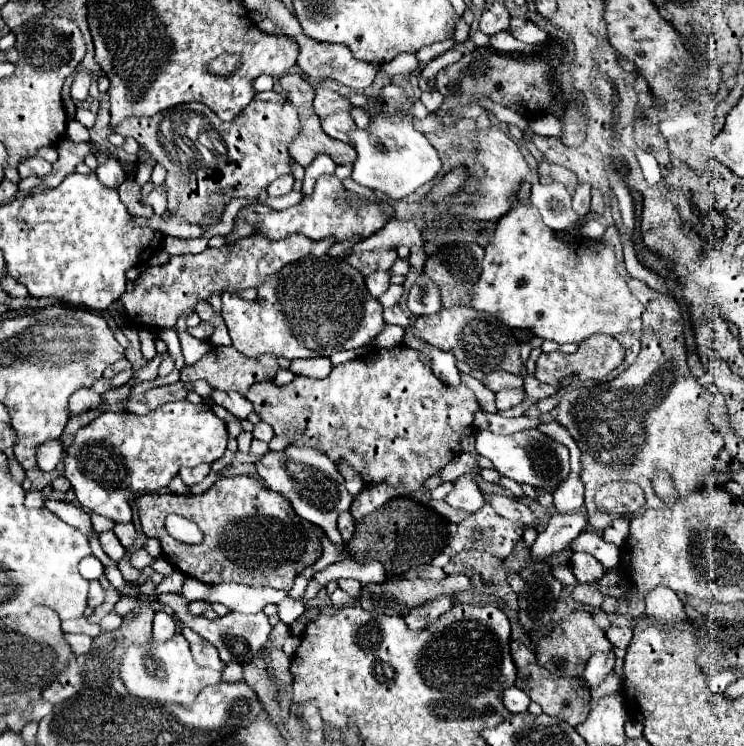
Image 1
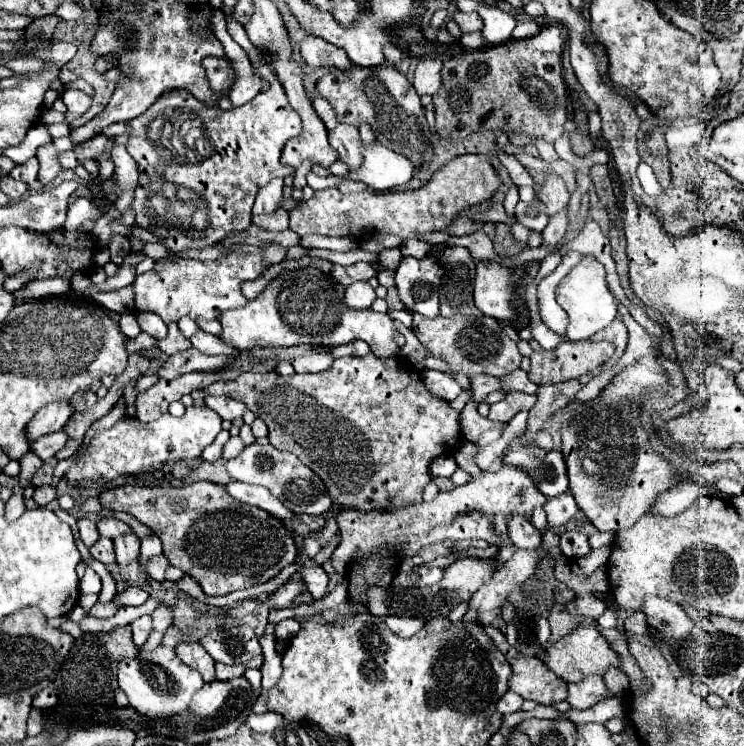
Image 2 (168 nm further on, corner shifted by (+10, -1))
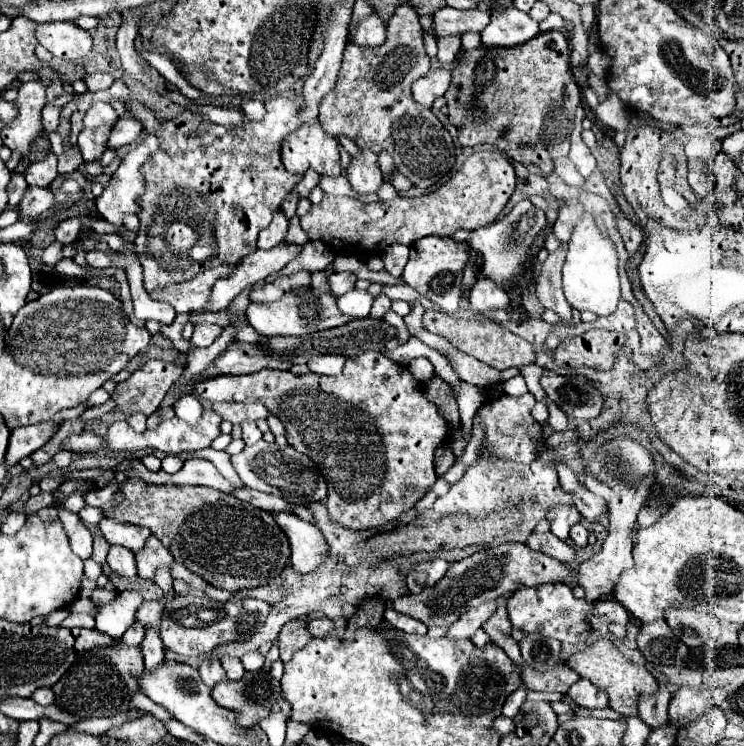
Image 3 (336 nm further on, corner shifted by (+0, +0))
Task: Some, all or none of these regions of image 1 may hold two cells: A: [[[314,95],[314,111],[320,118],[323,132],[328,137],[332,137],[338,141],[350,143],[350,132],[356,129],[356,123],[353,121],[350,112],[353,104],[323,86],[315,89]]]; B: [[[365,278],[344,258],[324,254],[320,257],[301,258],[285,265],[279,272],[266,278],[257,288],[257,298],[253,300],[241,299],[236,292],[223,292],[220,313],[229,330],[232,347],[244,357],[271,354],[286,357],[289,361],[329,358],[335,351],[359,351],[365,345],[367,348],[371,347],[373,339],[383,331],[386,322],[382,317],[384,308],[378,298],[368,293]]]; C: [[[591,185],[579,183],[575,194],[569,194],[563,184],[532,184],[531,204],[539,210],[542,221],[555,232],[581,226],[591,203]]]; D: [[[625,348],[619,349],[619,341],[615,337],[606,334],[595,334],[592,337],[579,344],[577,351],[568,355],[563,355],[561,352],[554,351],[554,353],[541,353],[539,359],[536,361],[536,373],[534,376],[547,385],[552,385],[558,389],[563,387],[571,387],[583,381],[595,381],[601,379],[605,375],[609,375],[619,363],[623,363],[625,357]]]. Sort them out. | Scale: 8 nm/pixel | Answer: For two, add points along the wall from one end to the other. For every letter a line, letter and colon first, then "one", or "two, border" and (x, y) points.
A: two, border (349, 112), (346, 110), (334, 111), (320, 118)
B: one
C: two, border (572, 194), (571, 207), (582, 219)
D: one

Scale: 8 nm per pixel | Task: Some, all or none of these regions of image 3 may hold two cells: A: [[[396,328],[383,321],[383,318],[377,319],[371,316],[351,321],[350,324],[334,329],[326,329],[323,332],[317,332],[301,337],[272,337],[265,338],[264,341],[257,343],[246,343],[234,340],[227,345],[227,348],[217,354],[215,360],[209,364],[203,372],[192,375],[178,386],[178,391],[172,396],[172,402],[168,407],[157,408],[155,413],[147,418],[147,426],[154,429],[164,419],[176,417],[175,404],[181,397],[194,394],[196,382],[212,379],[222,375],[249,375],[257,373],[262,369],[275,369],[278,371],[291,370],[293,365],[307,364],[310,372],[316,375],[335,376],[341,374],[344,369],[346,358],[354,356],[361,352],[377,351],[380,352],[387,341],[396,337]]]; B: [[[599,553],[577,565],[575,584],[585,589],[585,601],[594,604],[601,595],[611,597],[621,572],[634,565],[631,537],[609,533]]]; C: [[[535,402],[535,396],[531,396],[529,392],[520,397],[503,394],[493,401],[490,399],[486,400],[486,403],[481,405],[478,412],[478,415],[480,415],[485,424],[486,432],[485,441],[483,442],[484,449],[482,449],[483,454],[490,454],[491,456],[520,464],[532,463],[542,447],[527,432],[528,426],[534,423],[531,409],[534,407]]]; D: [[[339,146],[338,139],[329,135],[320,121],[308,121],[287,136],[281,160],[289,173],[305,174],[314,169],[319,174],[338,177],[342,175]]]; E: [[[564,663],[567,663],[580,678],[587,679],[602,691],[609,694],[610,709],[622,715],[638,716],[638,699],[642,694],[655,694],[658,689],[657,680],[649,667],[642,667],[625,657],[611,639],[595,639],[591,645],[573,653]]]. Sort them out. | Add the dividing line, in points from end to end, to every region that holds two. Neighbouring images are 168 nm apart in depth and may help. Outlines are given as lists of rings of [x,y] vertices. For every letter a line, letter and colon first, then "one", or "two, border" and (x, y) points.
A: two, border (345, 358), (342, 354), (317, 354), (305, 363)
B: one
C: one
D: one
E: one

